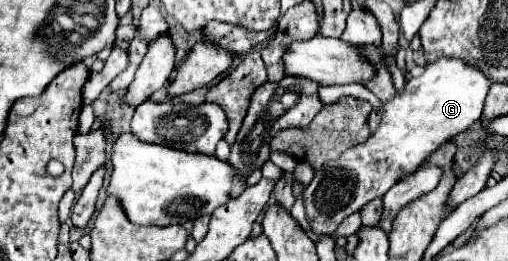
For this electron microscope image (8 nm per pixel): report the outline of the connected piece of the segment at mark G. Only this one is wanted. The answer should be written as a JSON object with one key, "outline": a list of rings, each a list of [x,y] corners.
{"outline":[[[442,58],[428,64],[420,78],[408,78],[404,92],[400,96],[396,94],[394,100],[384,106],[360,84],[318,86],[318,96],[324,104],[334,104],[342,96],[354,96],[368,100],[374,108],[382,108],[384,118],[366,142],[346,150],[338,160],[326,162],[308,184],[304,196],[312,232],[334,234],[338,224],[350,216],[350,212],[358,212],[370,200],[382,198],[402,174],[414,172],[440,144],[478,122],[490,86],[492,80],[476,64],[458,58]]]}

